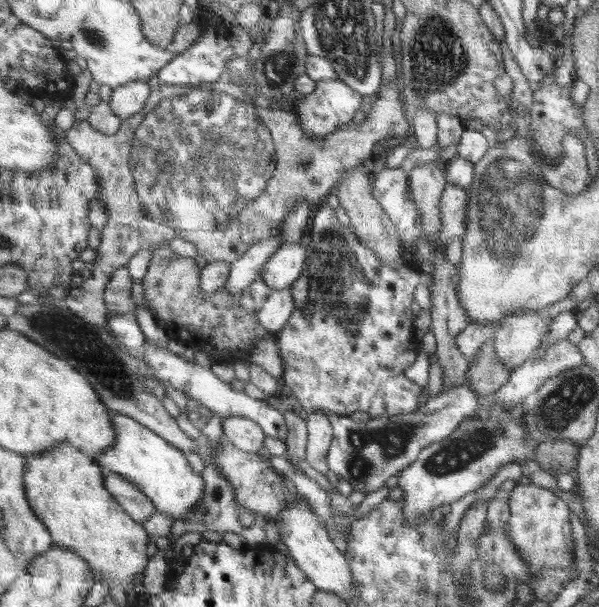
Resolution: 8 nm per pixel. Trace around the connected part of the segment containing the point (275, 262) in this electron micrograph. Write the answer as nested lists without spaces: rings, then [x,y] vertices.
[[[301,241],[283,243],[268,261],[259,275],[272,290],[283,290],[298,281],[307,265],[308,247]]]

